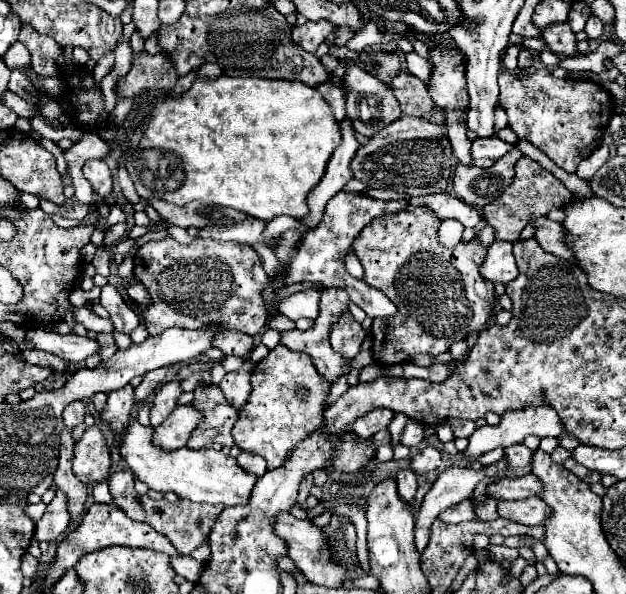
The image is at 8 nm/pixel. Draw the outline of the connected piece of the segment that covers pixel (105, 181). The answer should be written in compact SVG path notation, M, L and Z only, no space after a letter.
M101 159L89 161L83 167L83 175L101 197L107 197L111 193L111 171L105 161L101 161Z

